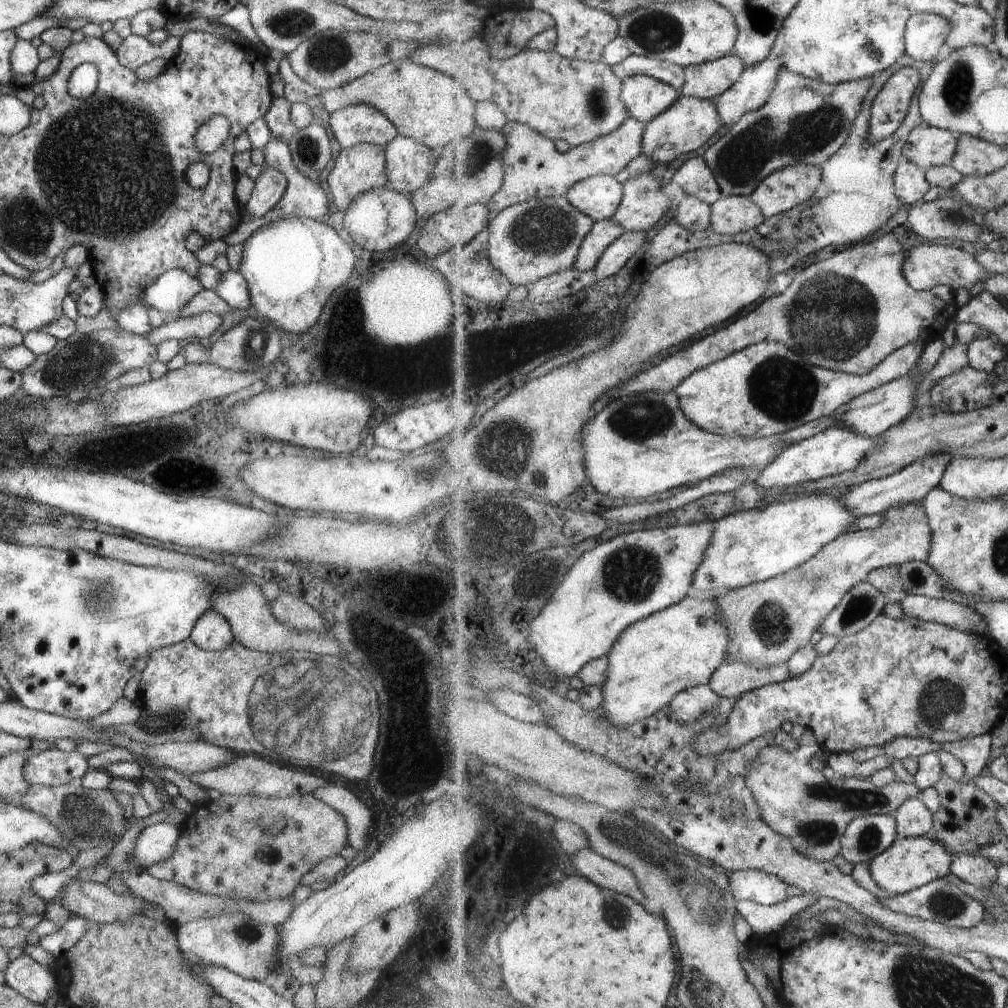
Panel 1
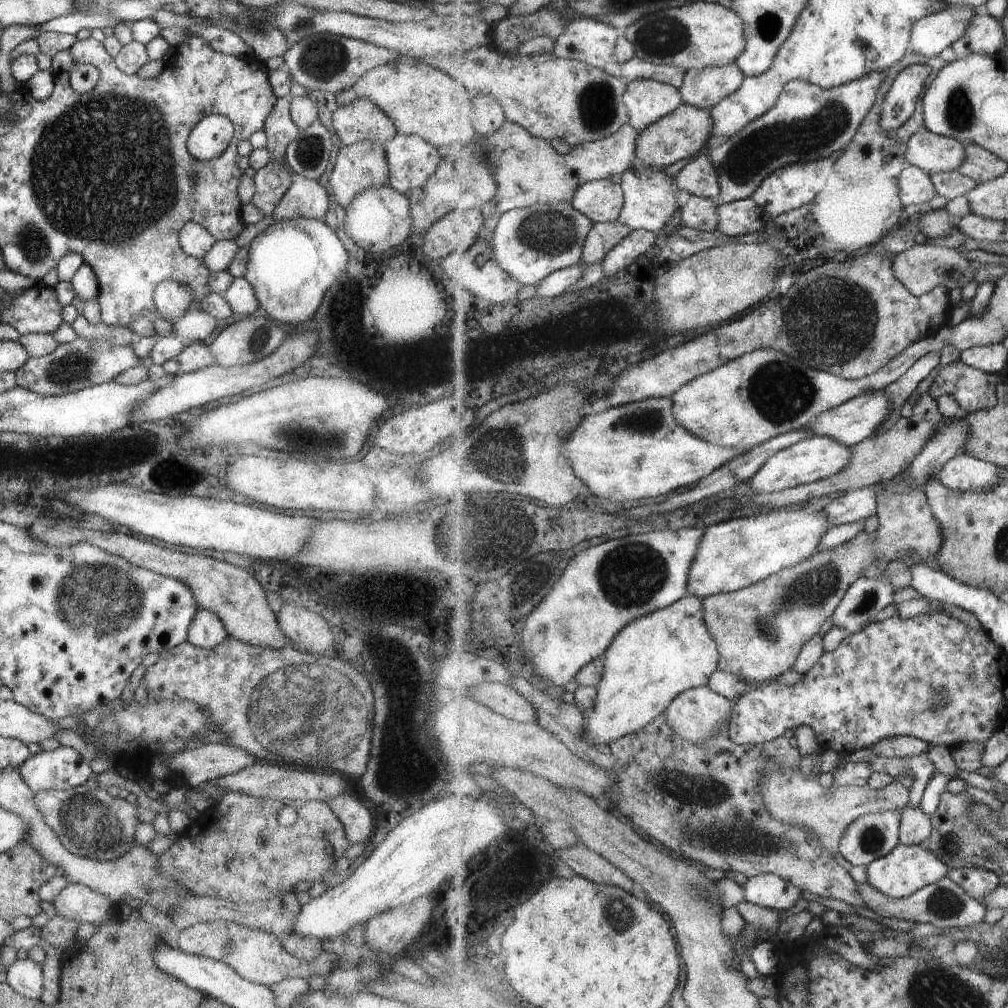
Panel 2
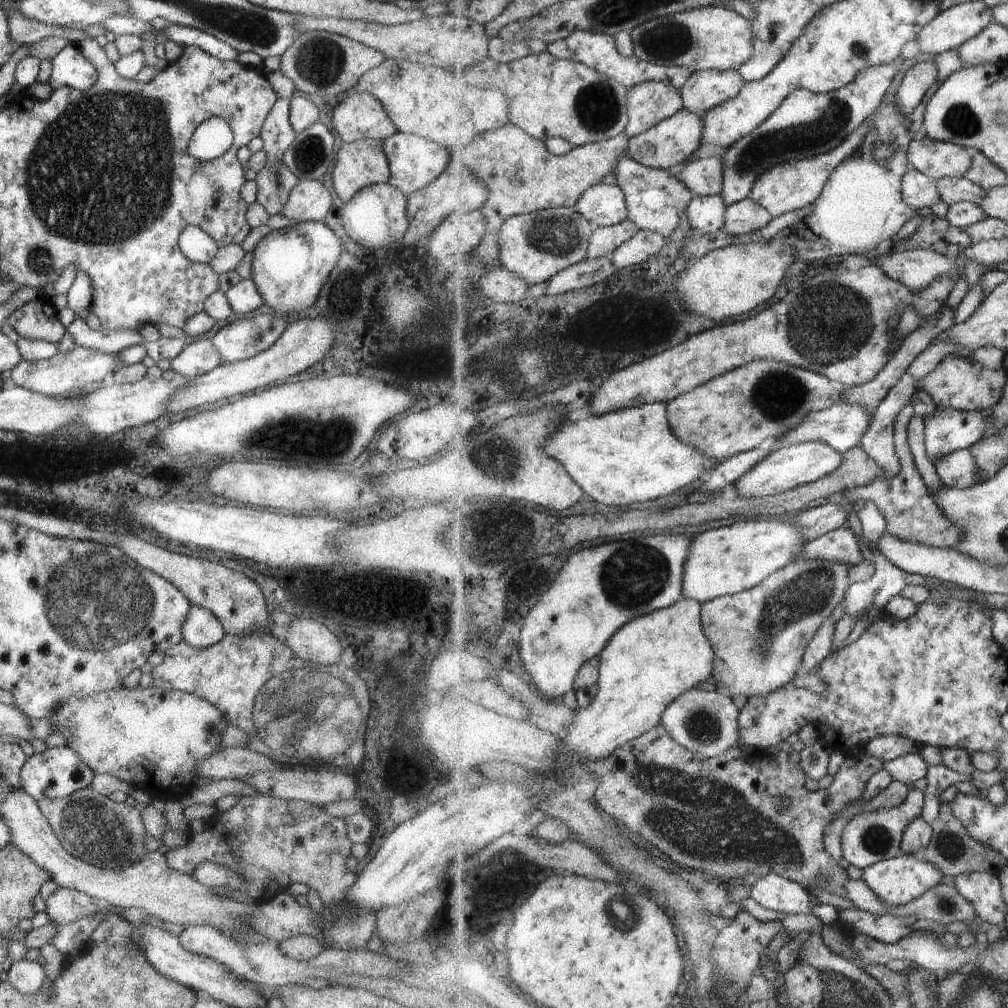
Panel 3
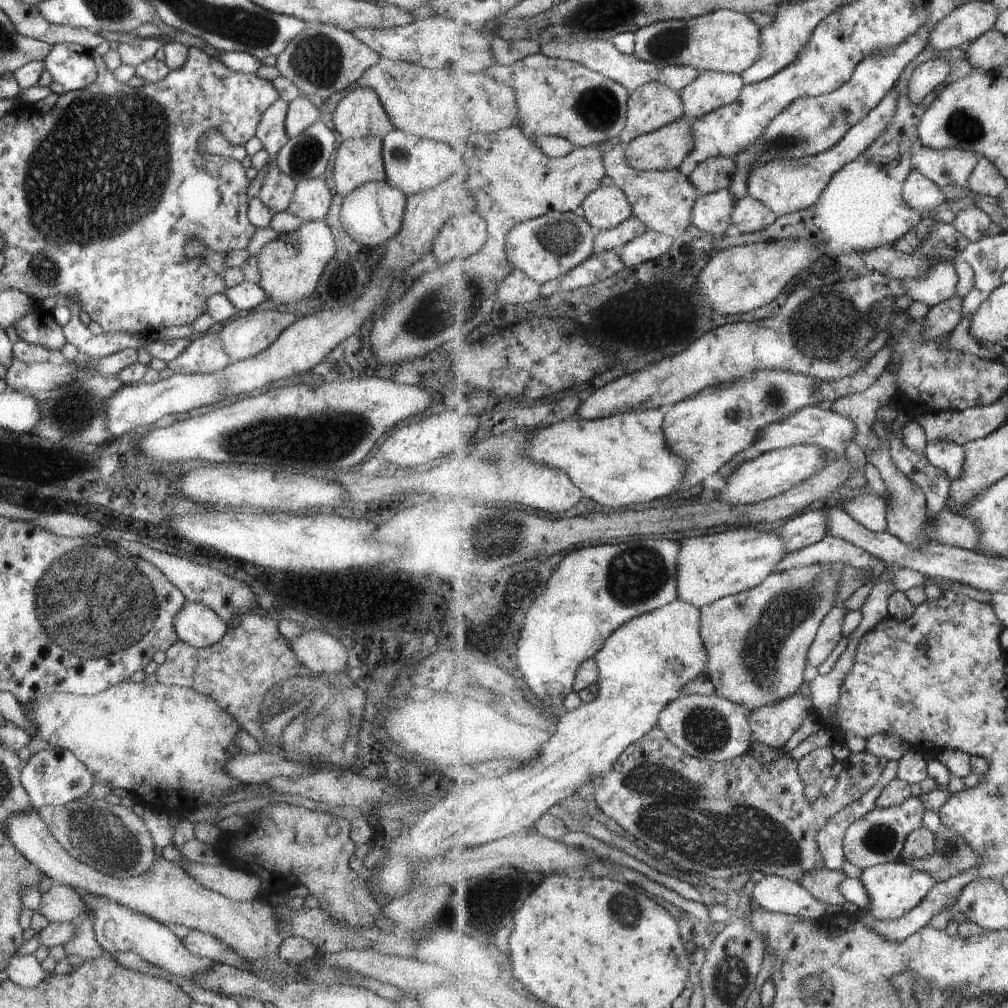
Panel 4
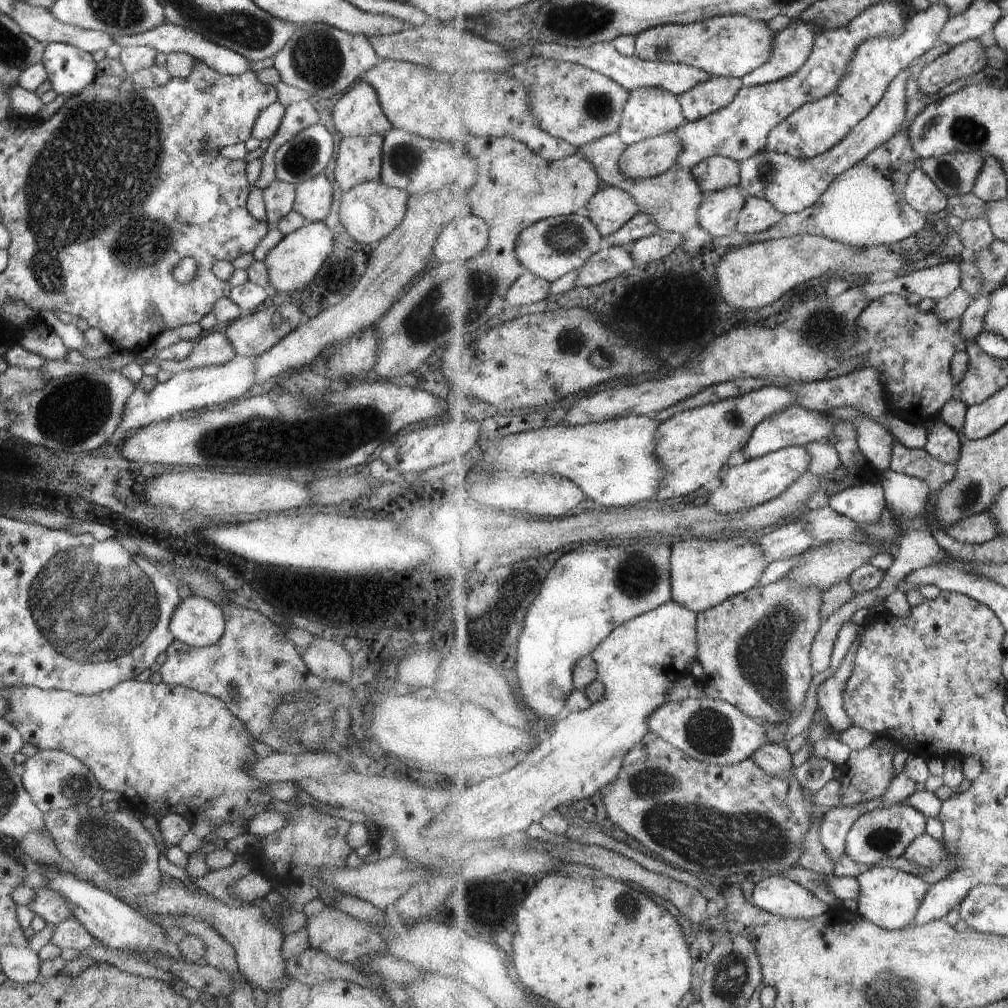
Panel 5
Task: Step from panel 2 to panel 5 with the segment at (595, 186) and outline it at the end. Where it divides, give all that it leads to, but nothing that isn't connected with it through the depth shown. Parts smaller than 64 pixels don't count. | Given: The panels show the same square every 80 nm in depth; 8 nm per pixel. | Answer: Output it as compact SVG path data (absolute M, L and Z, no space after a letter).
M615 187L599 191L587 206L588 217L607 238L619 232L641 212L640 205L628 192Z

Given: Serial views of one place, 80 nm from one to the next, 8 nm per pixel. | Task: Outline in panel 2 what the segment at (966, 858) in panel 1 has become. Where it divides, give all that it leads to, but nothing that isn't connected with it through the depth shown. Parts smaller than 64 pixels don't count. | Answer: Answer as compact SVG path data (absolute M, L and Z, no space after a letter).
M979 867L951 869L948 876L983 906L985 906L985 898L989 898L1002 884L1002 877L996 872Z

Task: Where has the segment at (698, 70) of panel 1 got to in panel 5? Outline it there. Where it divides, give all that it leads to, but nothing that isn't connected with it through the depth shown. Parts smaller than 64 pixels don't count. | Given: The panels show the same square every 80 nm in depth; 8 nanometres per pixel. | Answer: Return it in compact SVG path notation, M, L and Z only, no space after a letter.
M715 77L680 96L688 120L699 120L728 107L743 88L742 79Z

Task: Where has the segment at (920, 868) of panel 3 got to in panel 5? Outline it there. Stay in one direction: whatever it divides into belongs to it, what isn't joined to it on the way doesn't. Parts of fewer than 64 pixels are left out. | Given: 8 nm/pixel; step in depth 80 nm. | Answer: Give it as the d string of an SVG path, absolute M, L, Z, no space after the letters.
M883 866L871 867L859 874L857 880L862 887L857 900L858 913L869 922L888 931L898 931L911 925L931 888L923 876Z

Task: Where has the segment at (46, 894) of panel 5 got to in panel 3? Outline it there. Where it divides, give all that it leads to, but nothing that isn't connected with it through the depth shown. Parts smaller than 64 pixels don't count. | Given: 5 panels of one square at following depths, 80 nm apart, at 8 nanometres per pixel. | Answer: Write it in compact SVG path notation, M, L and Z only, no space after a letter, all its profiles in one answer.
M57 887L47 898L44 898L44 904L44 912L48 916L48 920L54 924L67 924L83 918L83 916L94 915L103 907L102 903L69 887Z

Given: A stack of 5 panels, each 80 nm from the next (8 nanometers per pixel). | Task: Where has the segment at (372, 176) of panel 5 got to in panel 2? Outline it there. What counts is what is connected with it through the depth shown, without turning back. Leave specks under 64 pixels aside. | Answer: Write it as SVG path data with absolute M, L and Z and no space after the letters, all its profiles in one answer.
M357 141L350 145L342 145L338 150L335 163L328 177L333 199L340 207L346 204L364 188L381 186L388 182L388 166L385 158L384 147L378 142Z

